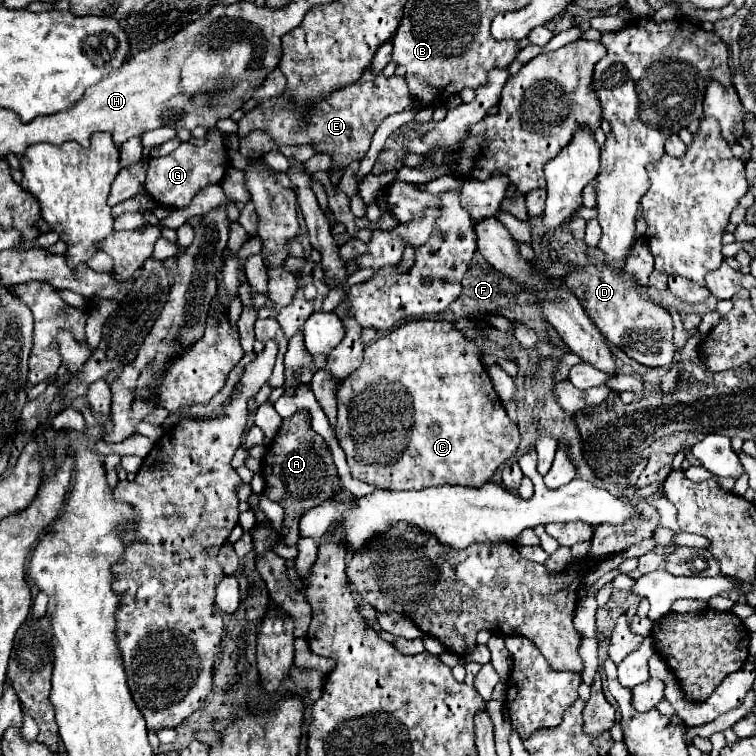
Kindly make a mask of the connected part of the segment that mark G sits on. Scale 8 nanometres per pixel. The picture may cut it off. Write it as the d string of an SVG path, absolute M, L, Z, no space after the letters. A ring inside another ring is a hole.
M214 127L206 133L204 145L182 143L174 153L166 157L156 157L156 159L150 157L144 189L156 203L164 207L182 209L192 201L192 197L200 189L212 183L220 183L226 171L228 171L228 159L226 159L226 147L224 147L224 133Z

